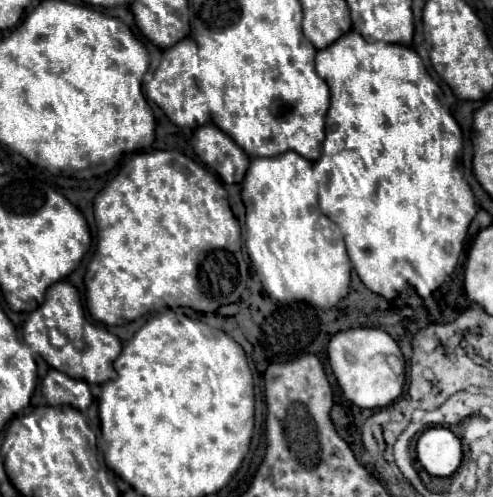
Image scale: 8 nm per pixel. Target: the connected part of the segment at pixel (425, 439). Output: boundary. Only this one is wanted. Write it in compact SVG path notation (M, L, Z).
M430 427L416 441L420 465L436 477L452 475L462 461L460 439L446 427Z

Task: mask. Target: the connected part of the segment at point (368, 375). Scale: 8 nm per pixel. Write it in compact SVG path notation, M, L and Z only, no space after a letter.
M358 327L336 333L328 343L328 361L344 397L362 409L386 407L402 395L404 357L398 343L382 329Z

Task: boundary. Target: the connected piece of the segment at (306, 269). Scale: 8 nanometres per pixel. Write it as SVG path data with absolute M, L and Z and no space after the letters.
M288 151L278 157L254 157L242 182L241 197L246 205L246 251L252 267L274 301L306 301L318 309L332 309L348 295L350 259L344 239L334 221L320 211L320 185L314 175L314 163Z

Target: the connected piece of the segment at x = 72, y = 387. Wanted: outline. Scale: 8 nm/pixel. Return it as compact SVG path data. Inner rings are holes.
M50 369L44 377L42 393L48 405L70 405L82 413L92 403L90 387L84 381L76 381L56 369Z

